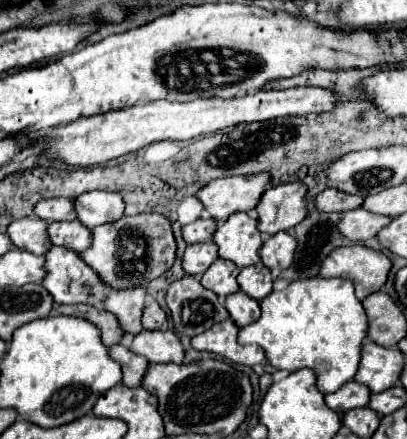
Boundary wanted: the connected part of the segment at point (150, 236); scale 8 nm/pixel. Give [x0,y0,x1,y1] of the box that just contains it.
[78,212,176,290]

